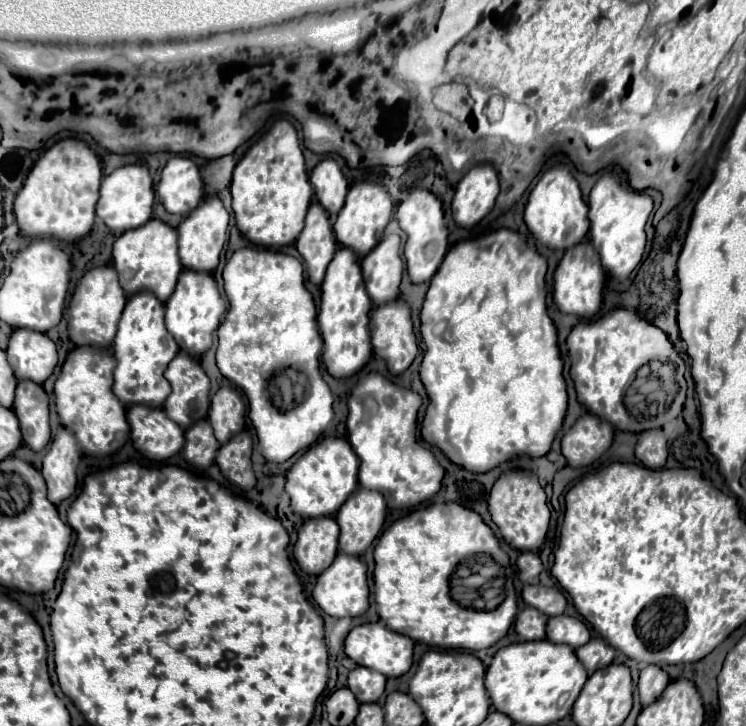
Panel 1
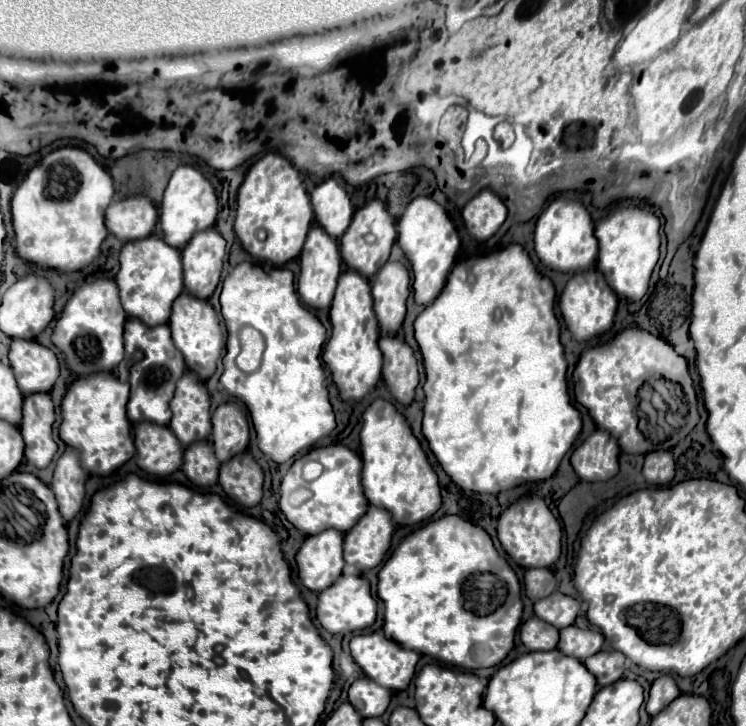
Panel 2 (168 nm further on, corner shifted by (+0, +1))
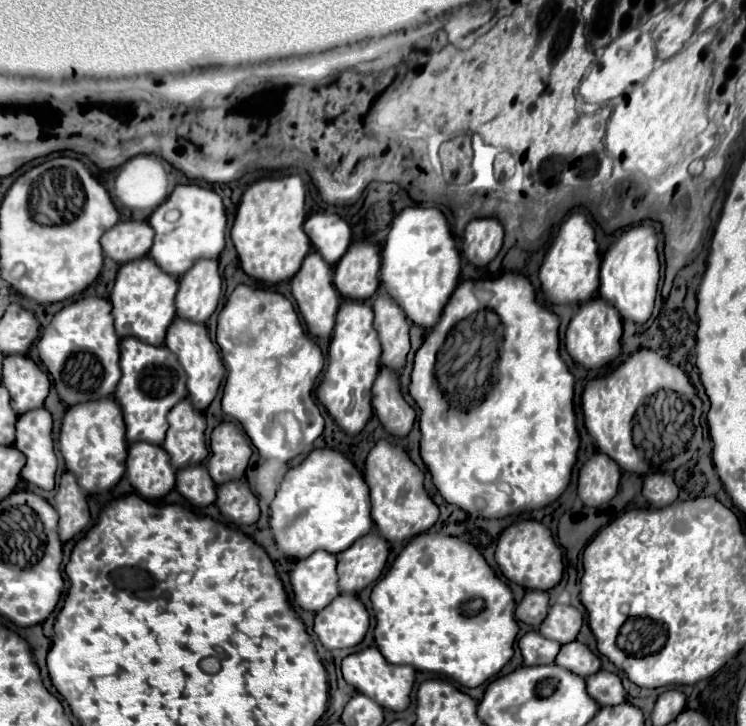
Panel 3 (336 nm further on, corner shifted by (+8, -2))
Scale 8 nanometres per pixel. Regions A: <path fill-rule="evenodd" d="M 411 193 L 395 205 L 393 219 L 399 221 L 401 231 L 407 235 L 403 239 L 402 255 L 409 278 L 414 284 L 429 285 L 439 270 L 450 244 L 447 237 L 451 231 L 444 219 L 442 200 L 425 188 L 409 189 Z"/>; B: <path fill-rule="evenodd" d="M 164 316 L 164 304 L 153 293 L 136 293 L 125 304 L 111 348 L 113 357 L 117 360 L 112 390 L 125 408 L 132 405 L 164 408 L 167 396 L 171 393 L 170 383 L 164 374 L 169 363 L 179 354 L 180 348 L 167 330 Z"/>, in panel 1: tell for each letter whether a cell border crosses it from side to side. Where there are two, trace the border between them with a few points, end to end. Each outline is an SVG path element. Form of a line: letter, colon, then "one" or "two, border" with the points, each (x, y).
A: one
B: one

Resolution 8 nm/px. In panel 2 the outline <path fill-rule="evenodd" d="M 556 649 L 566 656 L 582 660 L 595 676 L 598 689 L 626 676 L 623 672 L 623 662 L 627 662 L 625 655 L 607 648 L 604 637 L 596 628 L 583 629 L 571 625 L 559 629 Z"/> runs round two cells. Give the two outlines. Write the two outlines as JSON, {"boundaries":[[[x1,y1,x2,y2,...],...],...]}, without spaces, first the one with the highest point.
{"boundaries":[[[571,625,559,629,556,649,565,653,566,656,573,656,574,659,584,661,605,647,604,637,596,628,583,629]],[[605,647,596,652,596,655,585,659,583,664,589,669,589,672,593,673,597,687,600,689,626,676,626,672,623,672,623,662,627,662,624,654]]]}

